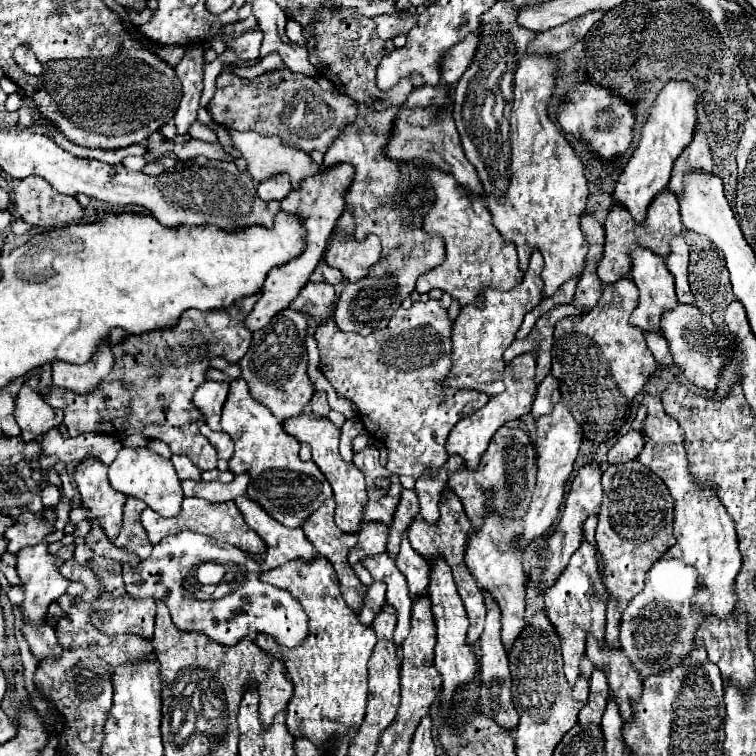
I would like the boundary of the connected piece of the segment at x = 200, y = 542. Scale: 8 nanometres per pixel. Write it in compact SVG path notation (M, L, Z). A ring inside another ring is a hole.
M192 530L178 532L160 540L152 554L138 566L122 566L124 584L134 598L154 598L166 602L172 614L172 622L180 630L204 632L208 638L220 644L236 644L240 638L254 638L258 632L274 636L284 646L298 646L308 634L308 616L292 594L272 584L258 580L262 568L254 560L246 558L242 550L234 546L218 546L212 536L204 536ZM202 562L218 562L228 570L234 570L234 580L228 586L228 594L222 598L200 600L200 584L196 580L196 568Z

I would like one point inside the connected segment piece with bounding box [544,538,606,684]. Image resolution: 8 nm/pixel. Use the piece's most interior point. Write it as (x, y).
(575, 607)

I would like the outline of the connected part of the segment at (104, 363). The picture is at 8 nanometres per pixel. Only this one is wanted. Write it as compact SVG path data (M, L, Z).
M104 340L102 348L92 356L92 360L84 366L72 366L68 362L54 362L52 364L52 384L74 390L78 394L88 394L100 386L100 382L112 372L114 366L114 354L108 346L108 340Z

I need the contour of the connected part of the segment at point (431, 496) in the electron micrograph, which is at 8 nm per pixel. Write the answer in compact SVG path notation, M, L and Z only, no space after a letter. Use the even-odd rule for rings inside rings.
M450 456L448 462L438 470L436 476L430 474L422 474L416 480L416 492L420 498L420 516L426 522L436 522L438 520L438 500L440 500L440 492L444 490L444 484L448 482L448 476L456 470L464 466L464 458L458 456Z

